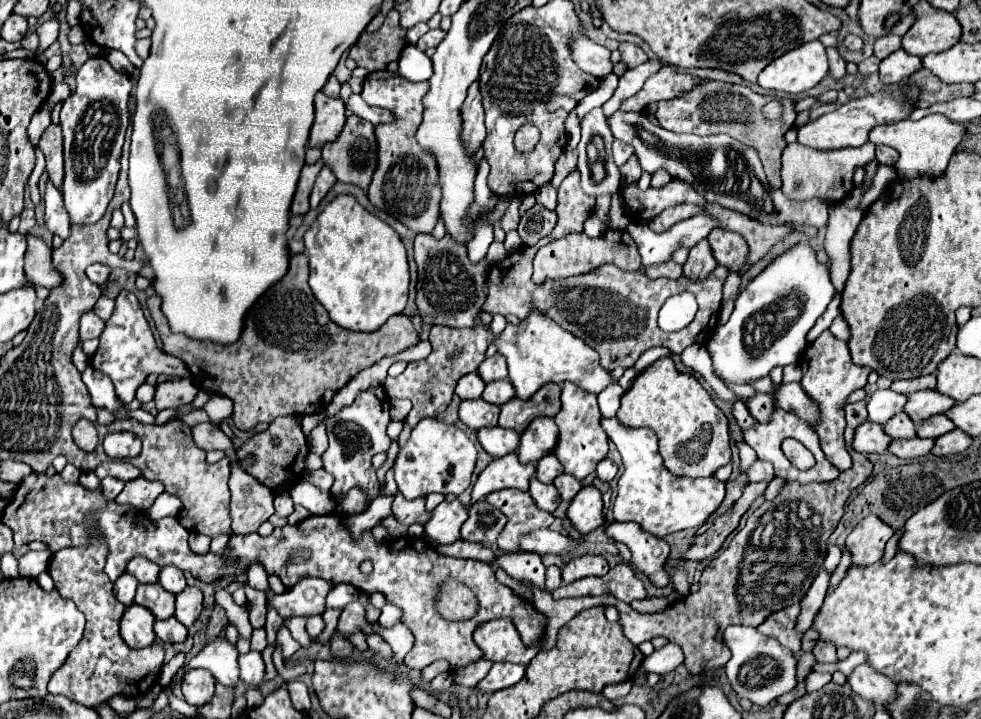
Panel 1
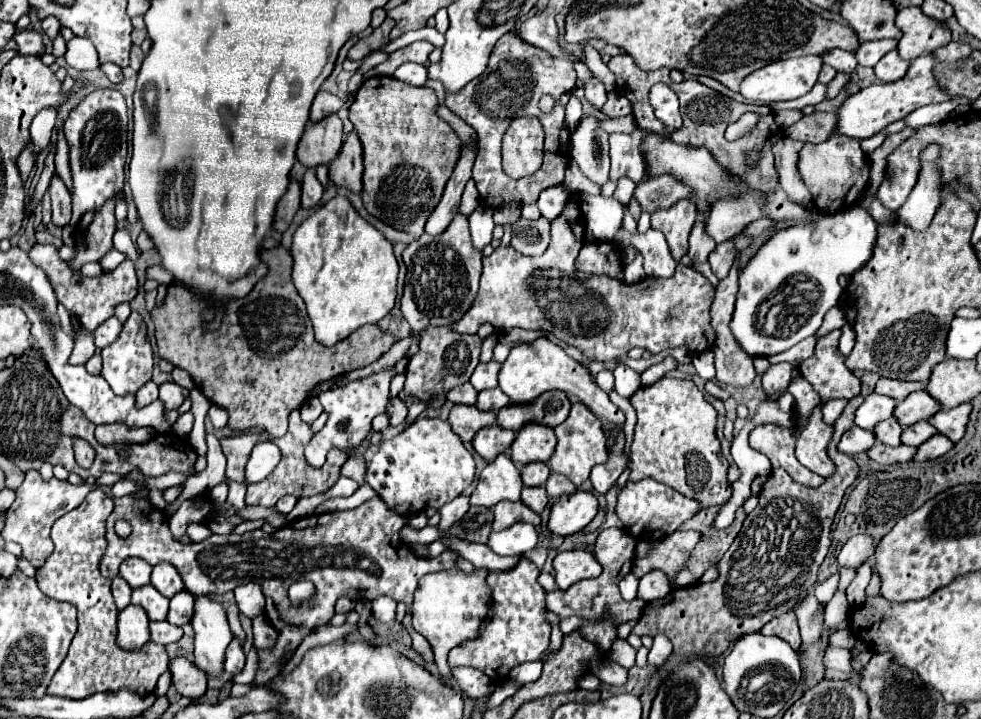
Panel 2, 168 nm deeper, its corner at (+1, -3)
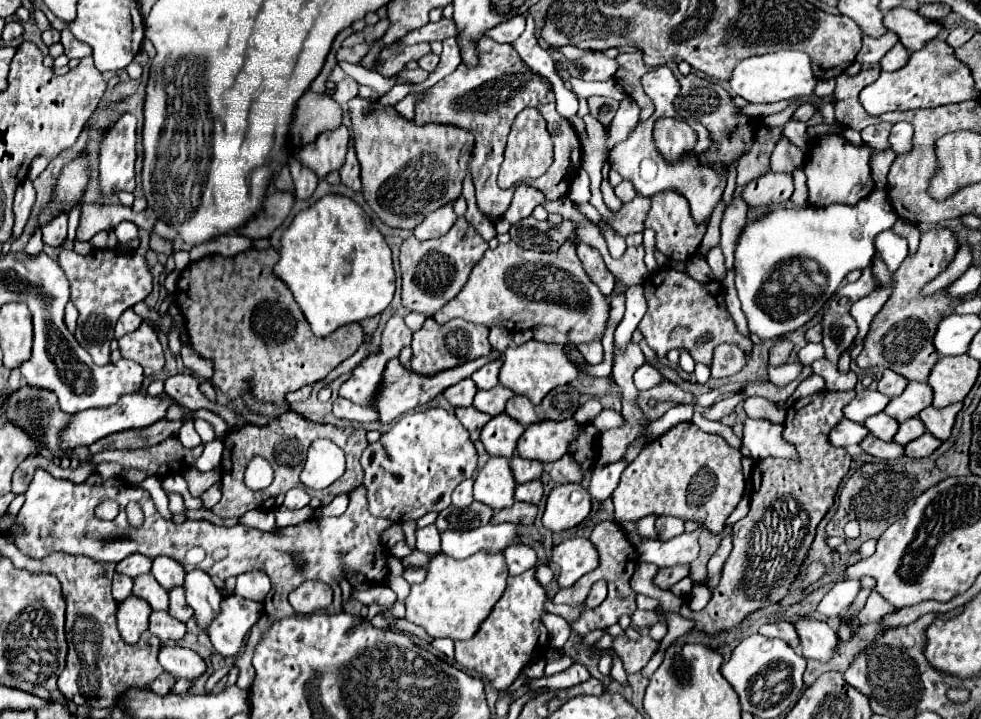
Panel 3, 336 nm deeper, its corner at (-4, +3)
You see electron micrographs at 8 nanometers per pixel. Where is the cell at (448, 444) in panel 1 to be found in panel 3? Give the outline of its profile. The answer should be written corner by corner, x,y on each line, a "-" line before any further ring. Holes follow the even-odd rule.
426,409
420,413
404,415
400,417
390,431
382,433
382,437
368,445
360,457
362,469
364,469
364,485
368,489
368,509
374,517
384,517
392,521
408,521
418,519
424,513
436,511
440,513
450,505
452,491
464,481
470,479
476,471
478,453
472,445
468,431
460,425
454,413
446,409

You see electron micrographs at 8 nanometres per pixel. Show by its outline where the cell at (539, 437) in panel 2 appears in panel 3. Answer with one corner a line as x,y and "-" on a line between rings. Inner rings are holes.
540,421
528,425
522,437
518,439
518,455
524,459
536,459
550,463
560,459
566,453
568,443
576,437
576,421

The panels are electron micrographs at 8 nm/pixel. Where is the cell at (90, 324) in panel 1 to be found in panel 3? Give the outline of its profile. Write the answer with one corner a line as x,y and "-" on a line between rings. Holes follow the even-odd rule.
132,309
124,311
124,313
120,315
120,319
118,319
118,323
116,323
116,329
114,329
114,337
116,337
116,339
120,339
122,335
136,331
140,323
142,323
142,317
138,317
138,315
136,315

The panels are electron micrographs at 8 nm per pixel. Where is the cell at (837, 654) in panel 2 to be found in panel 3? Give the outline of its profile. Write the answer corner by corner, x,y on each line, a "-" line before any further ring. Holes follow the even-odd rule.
804,617
804,619
798,619
794,627
800,635
804,657
826,663
838,653
838,647
840,647
838,633
826,621

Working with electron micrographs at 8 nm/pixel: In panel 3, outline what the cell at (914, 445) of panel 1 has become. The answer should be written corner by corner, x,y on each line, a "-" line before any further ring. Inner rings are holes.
868,435
868,437
860,443
860,447
862,447
866,453
870,453
870,455
874,455
874,457
878,457
878,459
898,459
898,457
904,455
904,445
894,443
894,441
886,443
886,441
880,441
878,437
872,437
872,435

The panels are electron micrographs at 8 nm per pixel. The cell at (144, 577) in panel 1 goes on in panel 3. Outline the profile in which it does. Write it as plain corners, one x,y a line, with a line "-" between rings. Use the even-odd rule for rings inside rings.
128,555
126,559
122,559
116,567
118,573
122,575
128,575
128,577
138,577
138,575
144,575
144,573
150,573
150,567
152,567
152,559
144,557
144,555

